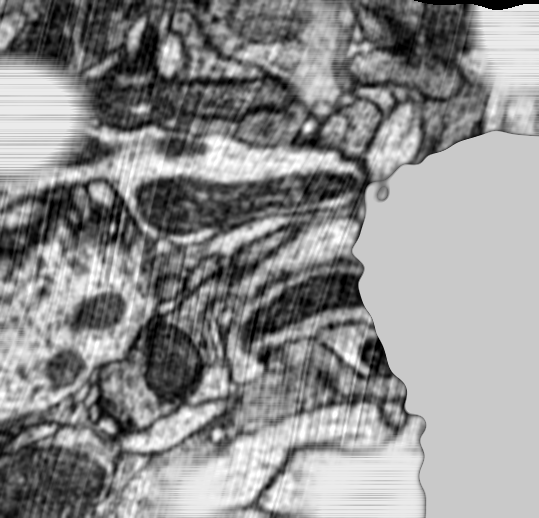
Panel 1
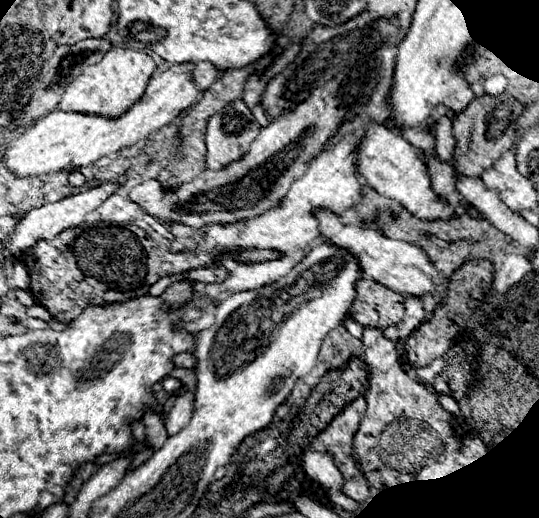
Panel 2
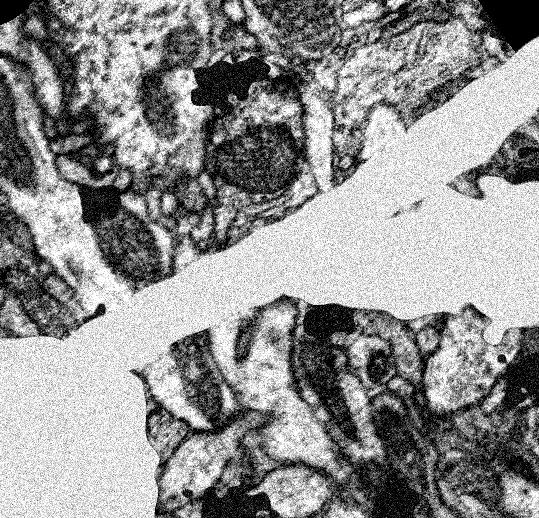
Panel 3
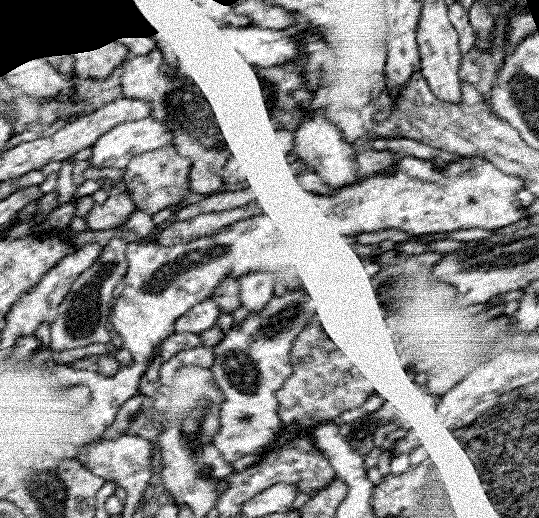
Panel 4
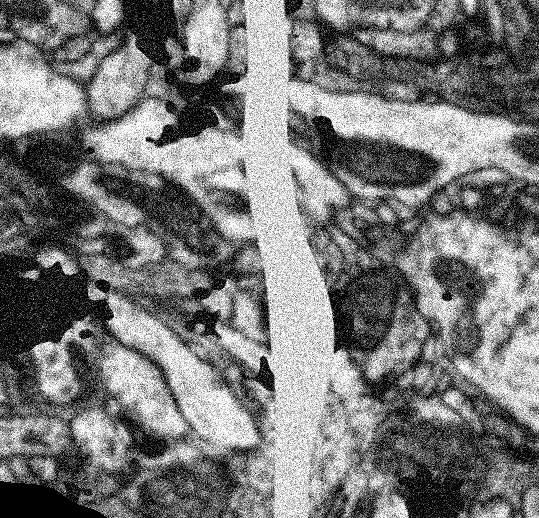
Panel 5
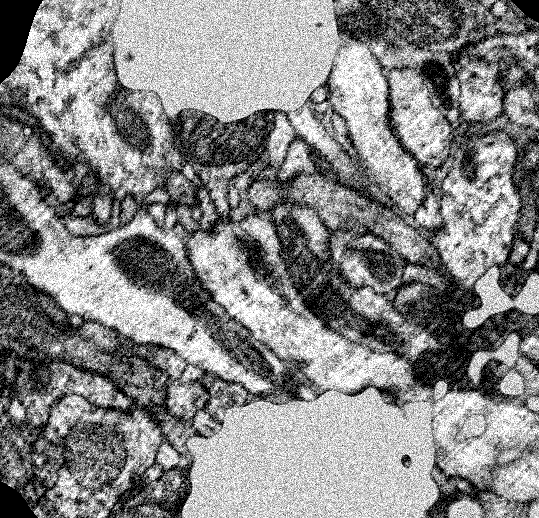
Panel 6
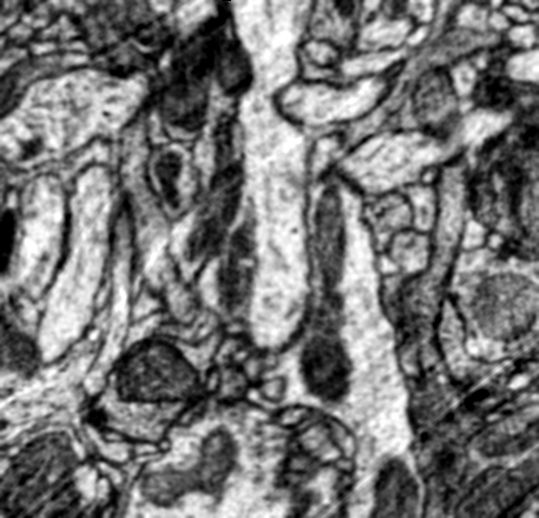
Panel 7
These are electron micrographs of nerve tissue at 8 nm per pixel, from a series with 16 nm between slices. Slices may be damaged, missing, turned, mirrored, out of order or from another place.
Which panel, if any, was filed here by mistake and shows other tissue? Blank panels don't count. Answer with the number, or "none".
4

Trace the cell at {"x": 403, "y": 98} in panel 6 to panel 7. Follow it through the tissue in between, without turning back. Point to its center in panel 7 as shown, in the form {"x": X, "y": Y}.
{"x": 43, "y": 211}

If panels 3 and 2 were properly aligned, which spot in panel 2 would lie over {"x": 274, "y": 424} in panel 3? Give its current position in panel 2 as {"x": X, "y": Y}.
{"x": 325, "y": 206}

